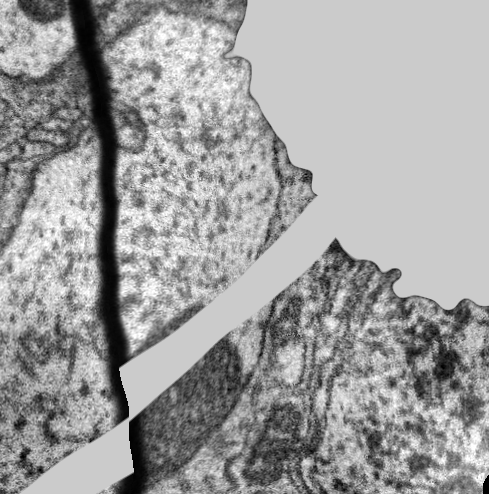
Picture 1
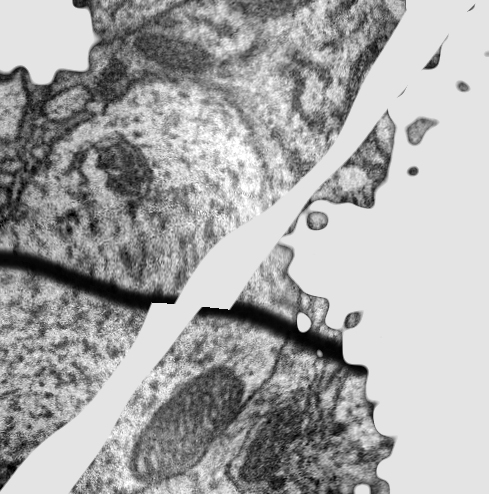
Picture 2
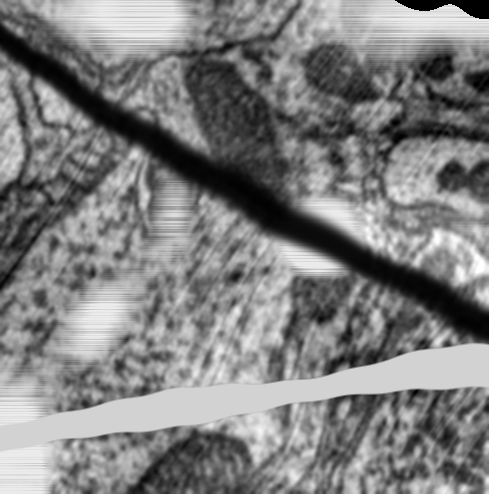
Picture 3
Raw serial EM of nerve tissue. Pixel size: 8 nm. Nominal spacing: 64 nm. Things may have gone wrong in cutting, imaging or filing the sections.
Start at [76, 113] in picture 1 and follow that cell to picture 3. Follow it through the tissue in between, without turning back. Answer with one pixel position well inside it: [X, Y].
[103, 145]

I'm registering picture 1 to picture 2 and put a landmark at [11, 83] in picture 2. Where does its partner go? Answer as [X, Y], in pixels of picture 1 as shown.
[58, 29]

